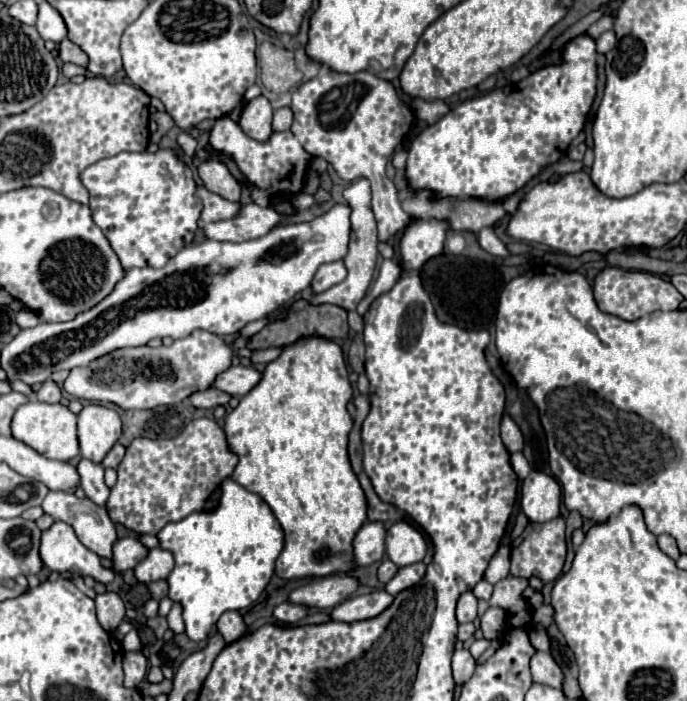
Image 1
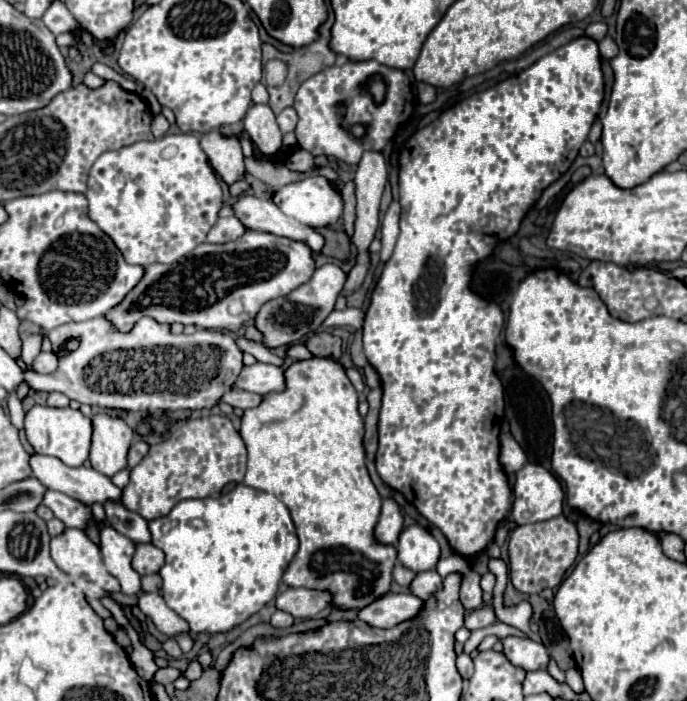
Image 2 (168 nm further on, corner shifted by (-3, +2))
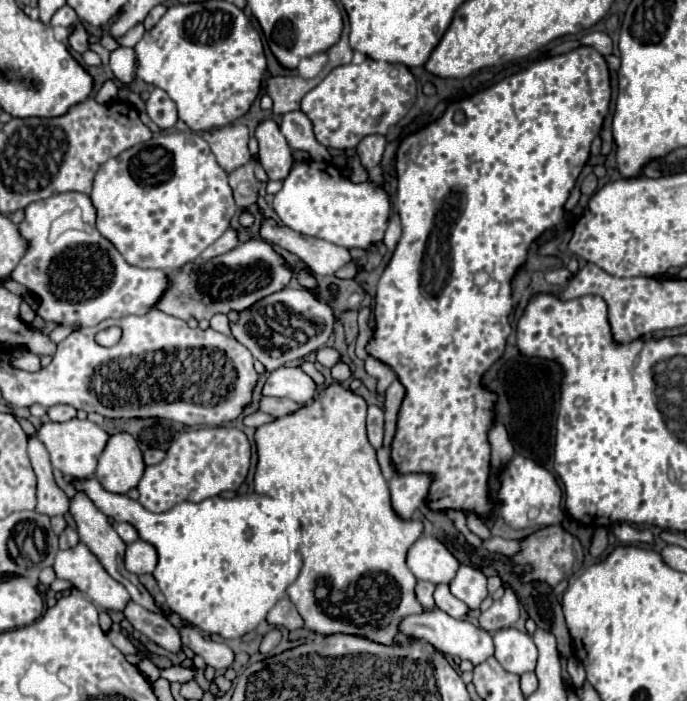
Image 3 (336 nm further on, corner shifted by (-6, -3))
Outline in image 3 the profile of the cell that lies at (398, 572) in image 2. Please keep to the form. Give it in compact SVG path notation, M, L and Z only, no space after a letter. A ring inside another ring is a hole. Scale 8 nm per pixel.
M419 581L419 583L417 583L417 587L415 587L415 593L417 593L419 603L421 603L427 611L435 609L435 601L433 601L435 585L433 585L433 583L429 583L429 581Z

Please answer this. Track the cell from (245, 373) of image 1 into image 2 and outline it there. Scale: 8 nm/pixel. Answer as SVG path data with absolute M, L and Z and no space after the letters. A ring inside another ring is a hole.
M262 362L244 366L236 380L236 388L248 390L260 396L274 390L284 390L284 370L272 364L262 364Z

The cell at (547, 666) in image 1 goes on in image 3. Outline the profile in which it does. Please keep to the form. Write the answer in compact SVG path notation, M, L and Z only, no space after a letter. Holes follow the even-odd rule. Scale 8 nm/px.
M515 627L499 629L493 635L493 643L495 643L493 657L501 663L503 669L507 669L509 673L517 673L517 675L535 671L537 647L527 633L517 631Z

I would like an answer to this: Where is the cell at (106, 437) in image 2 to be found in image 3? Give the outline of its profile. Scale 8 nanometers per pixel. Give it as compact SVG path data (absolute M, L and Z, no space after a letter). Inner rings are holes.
M129 433L111 435L95 471L95 479L103 489L125 495L137 487L143 473L145 463L137 441Z

